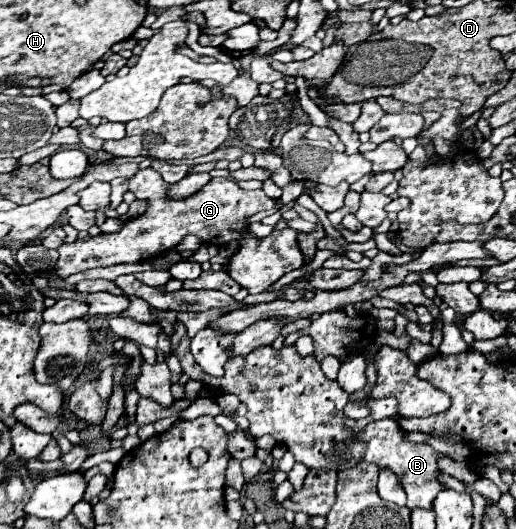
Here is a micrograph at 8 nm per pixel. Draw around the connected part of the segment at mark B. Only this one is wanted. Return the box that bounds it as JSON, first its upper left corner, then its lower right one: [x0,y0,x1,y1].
[356,418,446,508]

